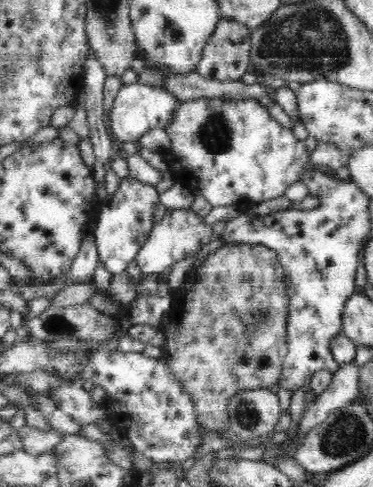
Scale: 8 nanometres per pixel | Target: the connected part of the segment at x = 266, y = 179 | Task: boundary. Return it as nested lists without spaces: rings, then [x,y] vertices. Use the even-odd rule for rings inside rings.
[[[227,97],[219,98],[197,98],[188,101],[182,101],[177,108],[175,108],[173,114],[173,120],[165,126],[165,131],[169,134],[169,139],[171,140],[171,152],[175,158],[179,158],[179,162],[189,170],[189,174],[195,178],[197,182],[197,192],[203,198],[207,199],[209,204],[212,206],[231,206],[239,200],[251,200],[251,202],[263,202],[263,200],[271,200],[271,198],[277,198],[285,194],[285,190],[295,184],[299,180],[299,174],[306,170],[307,165],[310,163],[311,154],[307,150],[307,144],[303,140],[298,140],[297,136],[293,133],[293,129],[285,127],[277,121],[274,117],[257,99],[247,98],[247,99],[228,99]]]

